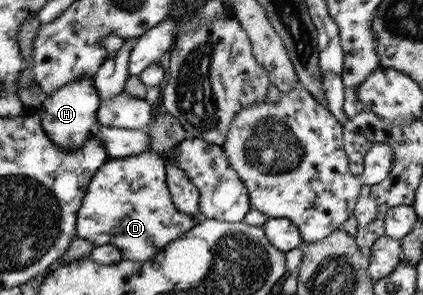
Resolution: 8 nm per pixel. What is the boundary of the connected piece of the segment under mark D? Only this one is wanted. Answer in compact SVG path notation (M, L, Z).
M148 149L147 152L136 156L110 159L95 172L79 209L77 238L92 241L96 247L112 243L121 250L123 260L148 263L160 250L182 237L201 219L200 214L192 217L175 206L171 189L167 185L166 160L162 154Z

